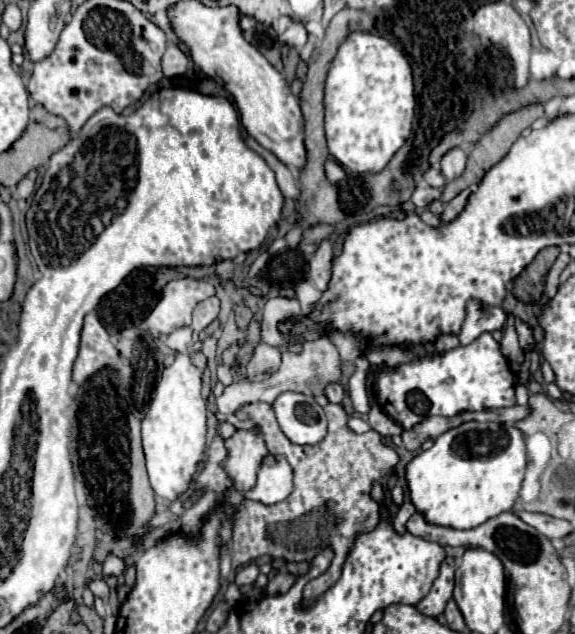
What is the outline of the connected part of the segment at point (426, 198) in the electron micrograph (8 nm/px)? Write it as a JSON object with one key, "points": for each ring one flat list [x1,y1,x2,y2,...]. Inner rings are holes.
{"points":[[419,186,415,192,413,192,413,196,411,196,411,200,413,200,413,204,417,206,417,208,427,208,433,200,437,200,441,196,441,190,439,188,431,188,431,186]]}

